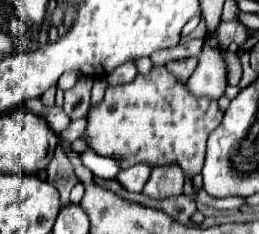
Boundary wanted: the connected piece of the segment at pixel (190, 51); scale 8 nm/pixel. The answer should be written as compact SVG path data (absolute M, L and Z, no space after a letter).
M191 39L191 41L183 41L179 43L175 49L163 49L159 53L151 55L153 65L165 65L169 61L181 61L187 57L199 57L199 53L203 51L203 39Z

